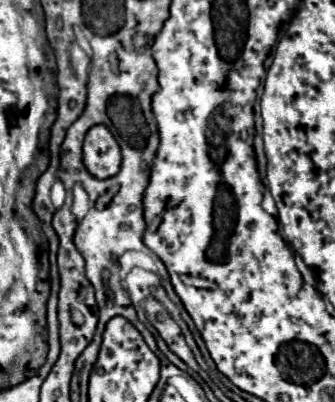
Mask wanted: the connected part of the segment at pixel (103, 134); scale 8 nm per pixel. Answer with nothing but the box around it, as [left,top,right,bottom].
[84,125,120,179]

